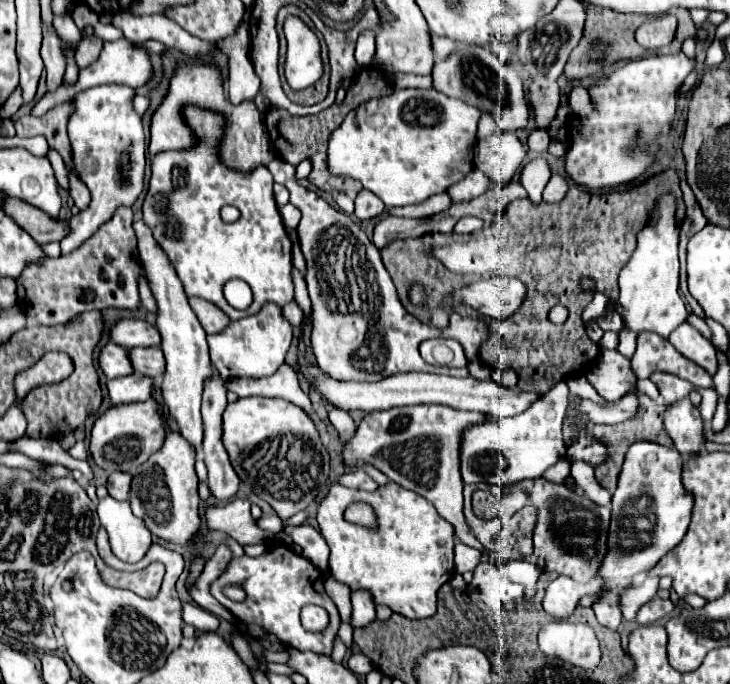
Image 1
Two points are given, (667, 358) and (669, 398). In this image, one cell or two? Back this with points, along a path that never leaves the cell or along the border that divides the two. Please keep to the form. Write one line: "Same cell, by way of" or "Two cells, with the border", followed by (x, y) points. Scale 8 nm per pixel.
Two cells, with the border (649, 379), (651, 373), (667, 372), (668, 374), (675, 374), (682, 380), (691, 382), (695, 389)

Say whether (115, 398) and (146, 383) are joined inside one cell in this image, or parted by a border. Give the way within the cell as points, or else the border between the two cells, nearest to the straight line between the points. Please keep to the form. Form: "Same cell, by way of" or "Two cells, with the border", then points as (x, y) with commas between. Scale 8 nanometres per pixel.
Same cell, by way of (130, 393)

